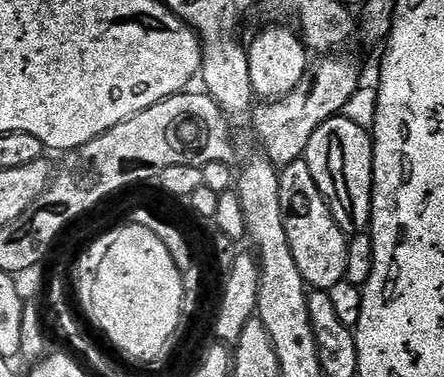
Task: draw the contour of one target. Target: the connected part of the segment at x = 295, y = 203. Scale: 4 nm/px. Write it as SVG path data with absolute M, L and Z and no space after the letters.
M304 157L280 167L279 204L283 207L283 228L287 228L287 244L291 244L291 256L295 256L295 265L299 267L299 276L303 276L306 287L329 291L335 288L335 284L344 282L349 238L339 228L323 192L319 192L319 184L315 184L315 176L311 176L311 168L307 168Z

